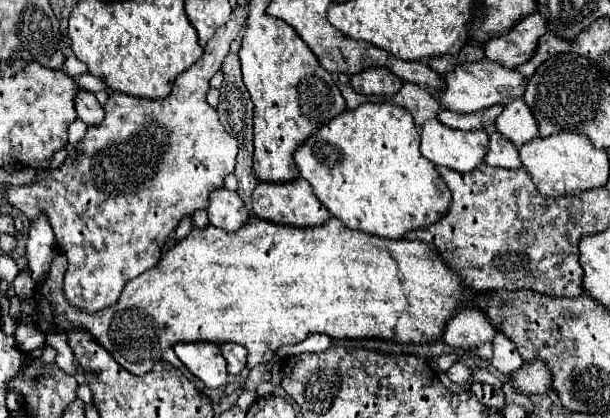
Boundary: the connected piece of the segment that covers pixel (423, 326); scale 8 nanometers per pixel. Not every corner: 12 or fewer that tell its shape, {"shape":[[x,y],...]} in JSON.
{"shape":[[251,217],[75,311],[133,375],[177,343],[245,367],[311,333],[435,341],[465,291],[431,245]]}

